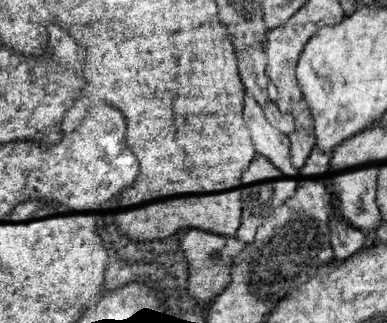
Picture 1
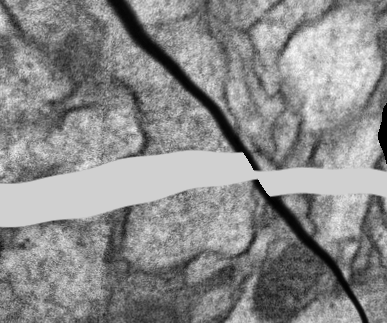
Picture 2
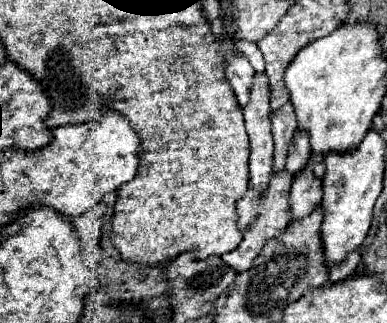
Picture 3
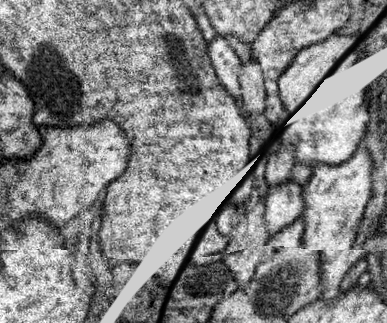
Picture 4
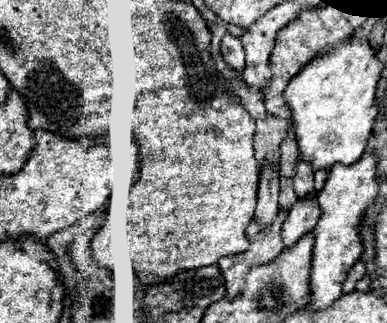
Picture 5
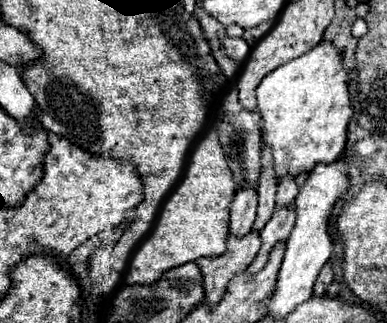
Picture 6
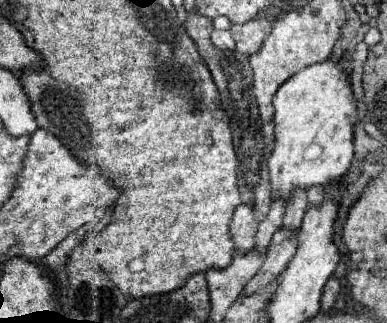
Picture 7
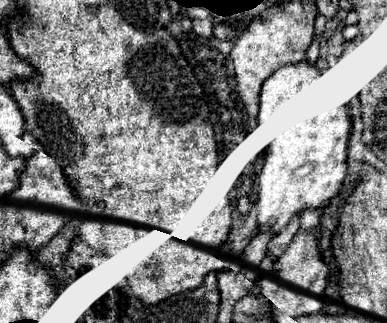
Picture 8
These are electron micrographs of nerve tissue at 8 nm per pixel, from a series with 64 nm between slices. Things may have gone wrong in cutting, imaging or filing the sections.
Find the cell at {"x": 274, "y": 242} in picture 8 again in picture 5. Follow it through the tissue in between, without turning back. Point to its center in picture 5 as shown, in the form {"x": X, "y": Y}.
{"x": 303, "y": 183}

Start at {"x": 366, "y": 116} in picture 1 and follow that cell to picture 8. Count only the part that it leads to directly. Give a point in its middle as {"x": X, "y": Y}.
{"x": 305, "y": 169}

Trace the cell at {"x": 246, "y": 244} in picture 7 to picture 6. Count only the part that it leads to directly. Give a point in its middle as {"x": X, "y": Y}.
{"x": 244, "y": 210}

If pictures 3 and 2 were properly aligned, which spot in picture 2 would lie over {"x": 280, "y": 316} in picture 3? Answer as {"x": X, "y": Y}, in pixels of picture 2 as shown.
{"x": 288, "y": 322}

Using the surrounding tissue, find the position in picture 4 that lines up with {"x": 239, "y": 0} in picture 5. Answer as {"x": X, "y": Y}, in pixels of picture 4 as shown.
{"x": 227, "y": 0}

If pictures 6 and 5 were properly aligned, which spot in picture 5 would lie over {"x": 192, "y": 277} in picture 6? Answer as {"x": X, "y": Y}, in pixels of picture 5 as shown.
{"x": 207, "y": 283}

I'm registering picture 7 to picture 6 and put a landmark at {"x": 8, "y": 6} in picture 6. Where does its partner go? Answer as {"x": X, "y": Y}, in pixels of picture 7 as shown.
{"x": 2, "y": 3}

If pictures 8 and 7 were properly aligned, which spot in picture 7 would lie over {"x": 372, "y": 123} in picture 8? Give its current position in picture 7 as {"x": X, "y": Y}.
{"x": 371, "y": 106}

